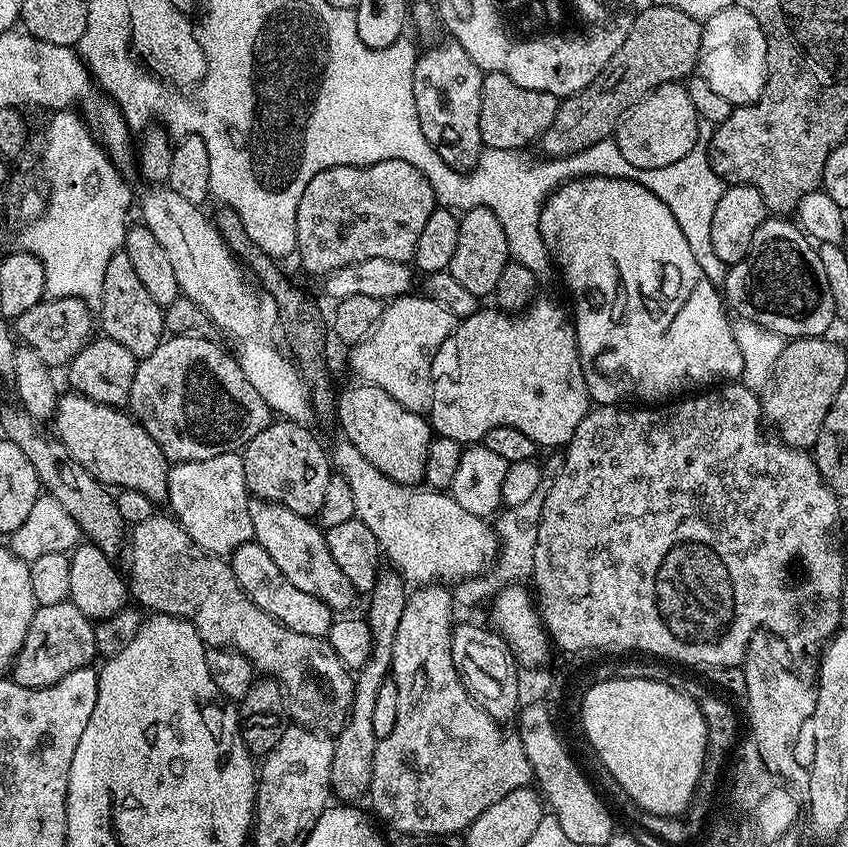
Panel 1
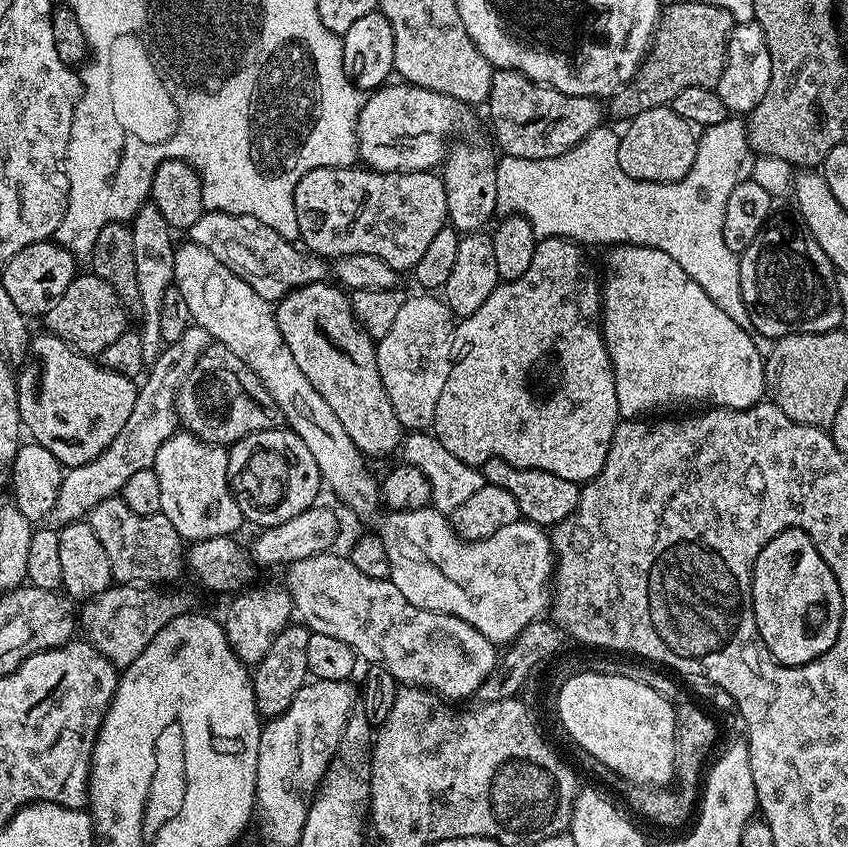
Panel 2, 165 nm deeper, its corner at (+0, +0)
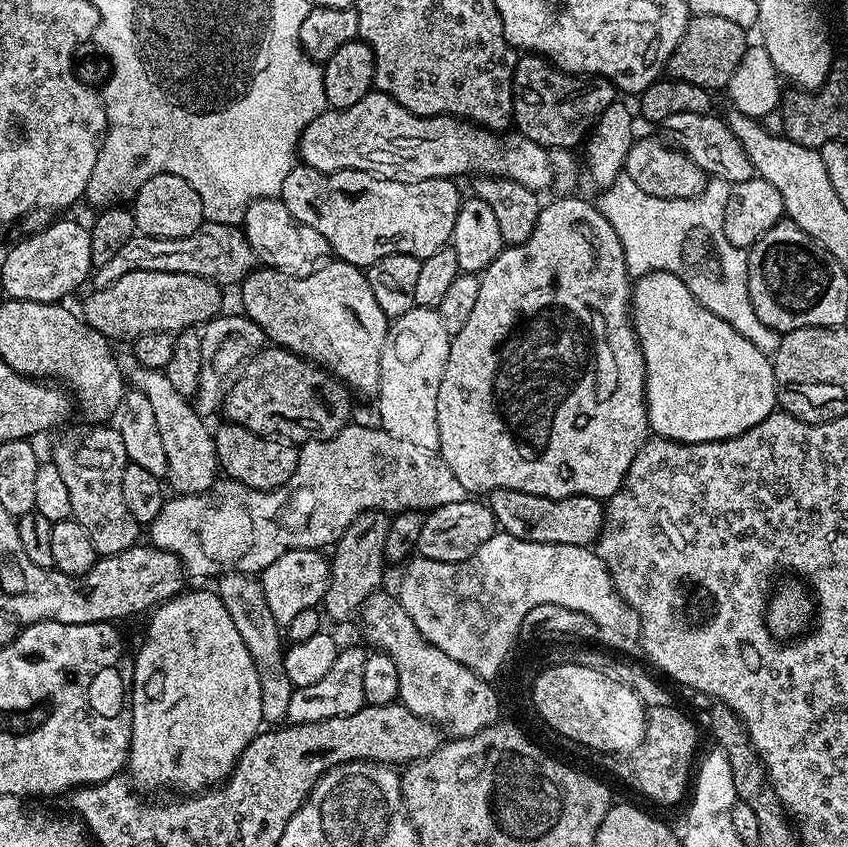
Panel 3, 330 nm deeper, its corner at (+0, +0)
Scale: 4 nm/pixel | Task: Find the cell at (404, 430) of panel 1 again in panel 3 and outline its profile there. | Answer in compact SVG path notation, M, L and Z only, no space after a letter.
M335 258L315 267L307 274L280 272L277 268L257 267L248 273L238 285L243 315L250 317L273 345L288 348L296 356L303 356L320 365L329 376L336 377L345 388L357 397L375 397L380 390L380 359L382 346L386 346L386 334L390 317L382 314L370 290L367 275L361 269Z

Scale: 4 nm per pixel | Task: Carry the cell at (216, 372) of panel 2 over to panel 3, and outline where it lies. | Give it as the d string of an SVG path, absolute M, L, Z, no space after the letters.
M264 346L227 385L222 413L227 423L303 446L317 438L328 440L347 428L353 419L351 399L349 389L320 365L294 355L288 348Z

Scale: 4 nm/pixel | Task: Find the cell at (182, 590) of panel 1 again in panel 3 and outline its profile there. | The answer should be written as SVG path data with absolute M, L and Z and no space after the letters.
M84 422L81 428L72 428L52 448L51 463L58 466L63 480L70 493L71 519L78 521L82 530L90 534L90 542L94 542L94 550L100 556L113 556L133 547L142 532L142 525L126 510L126 502L122 502L122 470L130 462L126 454L126 446L122 446L122 434L119 427L109 426L104 422Z

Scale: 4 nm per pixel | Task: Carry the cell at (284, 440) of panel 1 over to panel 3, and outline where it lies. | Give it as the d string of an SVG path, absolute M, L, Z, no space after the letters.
M227 422L221 423L221 425L221 428L219 429L217 427L214 432L214 439L216 441L216 462L219 471L223 473L223 475L227 477L227 479L242 482L246 486L250 486L251 488L258 490L259 492L272 492L275 488L280 488L294 474L294 470L296 469L296 458L298 455L297 445L291 442L285 442L279 438L273 438L271 436L261 436L259 432L251 432L250 430L246 430L246 426L238 426L237 424L230 424Z

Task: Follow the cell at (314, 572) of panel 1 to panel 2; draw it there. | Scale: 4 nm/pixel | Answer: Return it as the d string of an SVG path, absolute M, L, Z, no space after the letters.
M332 550L319 552L316 556L287 565L286 587L292 595L295 615L304 627L311 633L327 634L330 638L346 642L346 646L350 646L361 661L368 660L369 665L380 664L390 670L401 685L426 688L429 692L435 692L437 697L449 696L452 700L460 700L463 696L475 697L482 682L486 682L488 675L496 668L497 645L478 634L478 630L474 630L468 622L462 622L462 618L408 604L402 590L398 590L391 579L370 578L362 574L362 570L358 570L347 555L335 556L334 553Z

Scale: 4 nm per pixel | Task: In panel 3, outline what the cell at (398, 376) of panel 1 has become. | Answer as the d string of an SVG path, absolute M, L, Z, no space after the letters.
M414 307L391 321L386 334L386 346L382 346L380 390L374 397L376 412L380 415L379 427L394 438L402 438L402 442L410 442L410 446L422 446L422 450L431 452L439 449L438 386L442 386L442 374L446 370L451 345L452 337L449 336L446 326L442 326L442 318L435 308Z

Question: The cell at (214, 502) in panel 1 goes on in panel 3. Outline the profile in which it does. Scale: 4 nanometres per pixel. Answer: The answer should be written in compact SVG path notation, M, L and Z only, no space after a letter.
M131 354L121 355L118 361L127 383L133 389L144 392L146 398L150 398L150 406L154 406L154 418L158 422L158 434L162 434L162 446L166 449L166 462L168 463L166 480L170 488L170 483L172 483L173 489L171 488L171 491L176 494L199 494L211 488L218 479L216 441L214 439L213 429L211 427L208 429L204 425L207 424L205 417L196 411L187 397L178 394L178 390L174 390L170 378L166 378L166 374L161 369L139 367L136 363L136 357Z

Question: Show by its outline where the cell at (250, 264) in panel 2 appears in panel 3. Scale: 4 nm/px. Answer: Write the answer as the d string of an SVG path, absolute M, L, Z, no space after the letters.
M203 223L194 234L186 238L154 238L153 236L132 236L110 262L102 262L95 269L94 282L96 288L110 286L110 282L118 282L122 274L130 274L130 270L162 270L178 274L194 274L207 280L213 280L221 286L239 285L240 281L257 267L258 261L243 231L235 224Z

